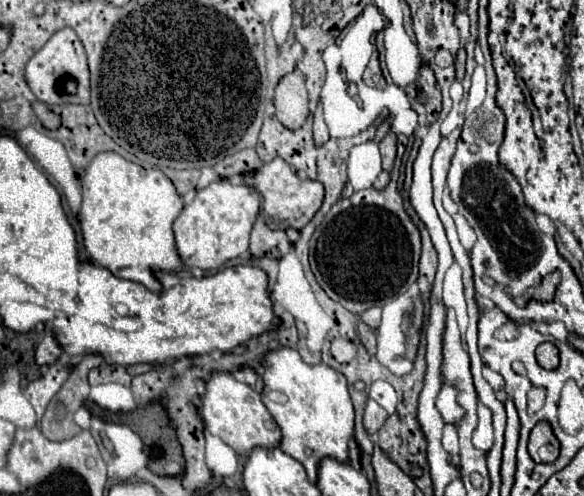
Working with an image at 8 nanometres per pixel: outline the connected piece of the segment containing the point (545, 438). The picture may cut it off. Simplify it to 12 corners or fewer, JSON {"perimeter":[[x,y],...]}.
{"perimeter":[[545,420],[529,436],[535,462],[555,462],[559,440]]}

